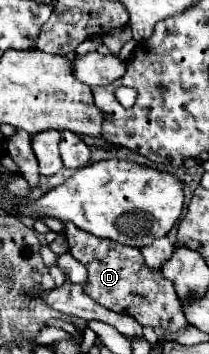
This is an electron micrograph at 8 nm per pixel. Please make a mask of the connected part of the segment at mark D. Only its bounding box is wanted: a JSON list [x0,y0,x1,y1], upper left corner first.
[64,223,190,335]

